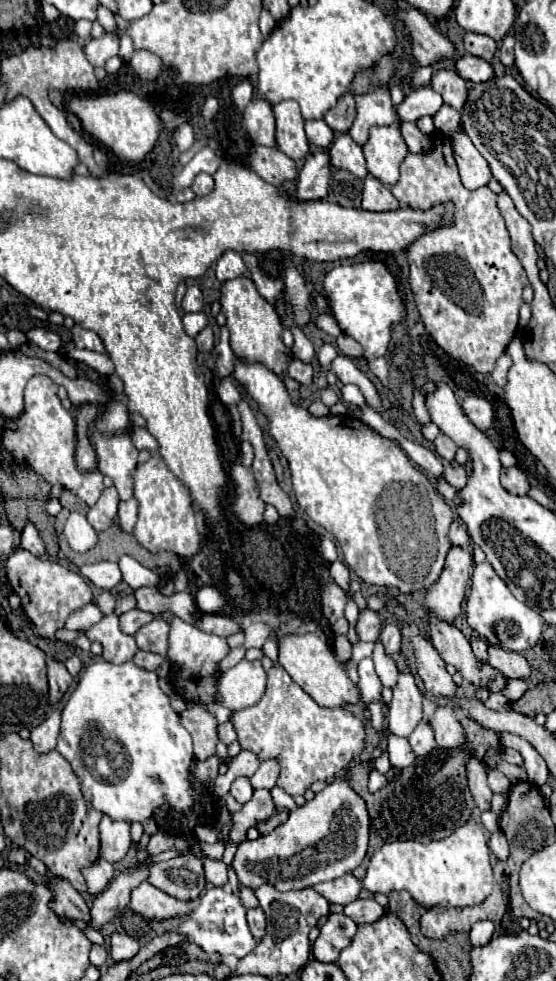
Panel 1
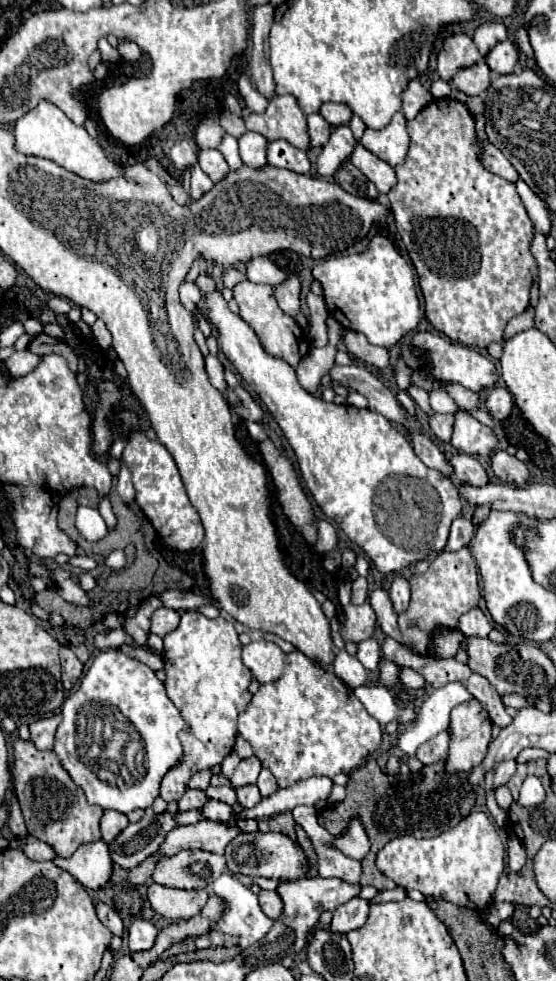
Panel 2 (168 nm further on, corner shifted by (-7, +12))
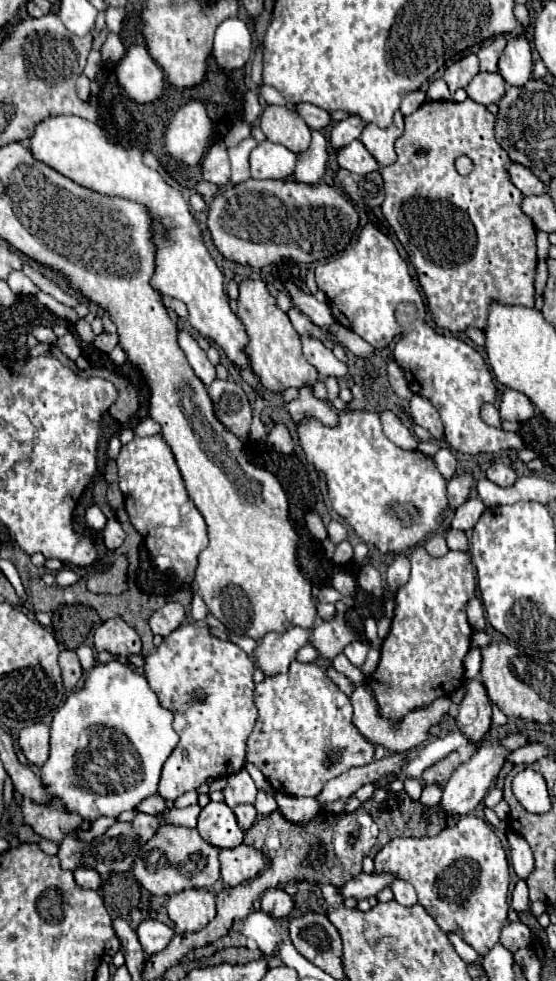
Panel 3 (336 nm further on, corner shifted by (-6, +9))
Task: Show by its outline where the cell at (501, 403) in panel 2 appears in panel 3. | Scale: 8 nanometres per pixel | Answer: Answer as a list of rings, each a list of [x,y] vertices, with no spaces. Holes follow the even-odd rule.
[[[508,389],[500,399],[500,415],[504,421],[528,421],[536,413],[534,403],[520,391]]]

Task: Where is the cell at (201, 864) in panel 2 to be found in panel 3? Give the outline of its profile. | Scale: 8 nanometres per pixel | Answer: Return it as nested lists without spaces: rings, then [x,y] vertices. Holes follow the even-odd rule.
[[[162,825],[152,839],[148,839],[132,865],[132,873],[136,875],[136,879],[140,881],[140,885],[150,891],[152,895],[174,895],[180,893],[184,889],[210,889],[218,879],[220,879],[220,861],[218,861],[218,853],[220,849],[212,847],[210,843],[206,843],[200,833],[196,829],[190,827],[182,827],[182,825]]]

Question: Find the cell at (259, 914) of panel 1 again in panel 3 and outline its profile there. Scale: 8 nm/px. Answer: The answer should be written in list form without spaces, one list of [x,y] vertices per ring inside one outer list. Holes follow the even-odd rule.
[[[280,887],[266,891],[264,897],[262,897],[262,911],[268,913],[270,917],[274,917],[274,919],[288,917],[292,913],[292,909],[294,909],[292,897]]]

